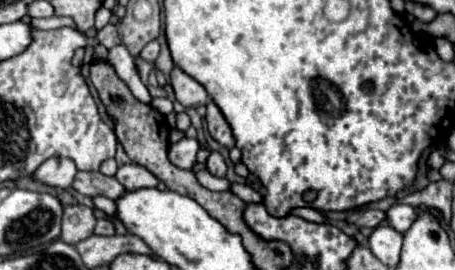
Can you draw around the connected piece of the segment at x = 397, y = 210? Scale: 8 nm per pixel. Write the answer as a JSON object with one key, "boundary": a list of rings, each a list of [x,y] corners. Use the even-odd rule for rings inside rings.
{"boundary":[[[394,204],[392,208],[386,210],[386,220],[388,224],[398,230],[398,232],[406,232],[406,228],[410,228],[410,224],[414,222],[414,208],[408,204]]]}

